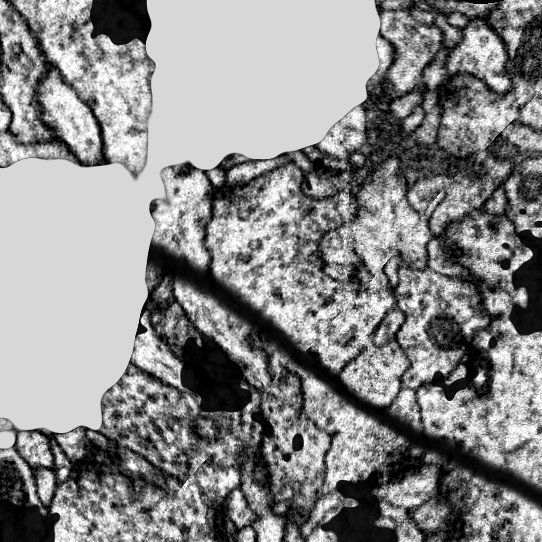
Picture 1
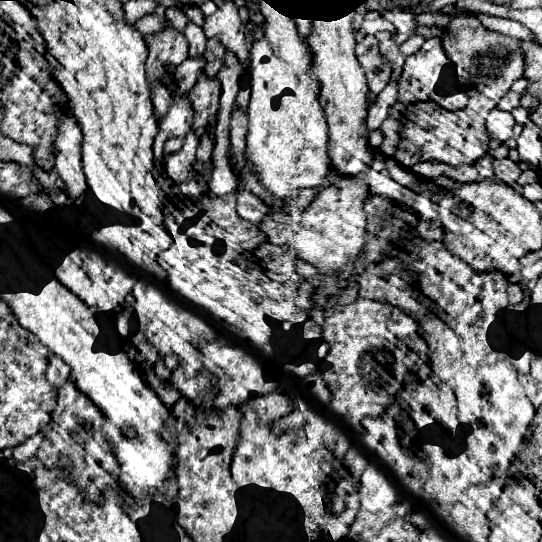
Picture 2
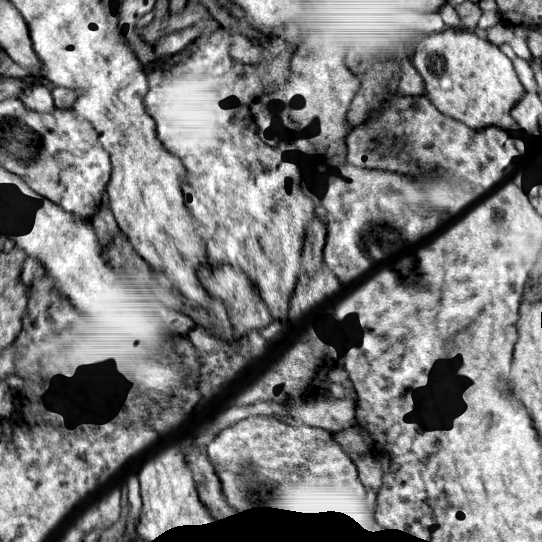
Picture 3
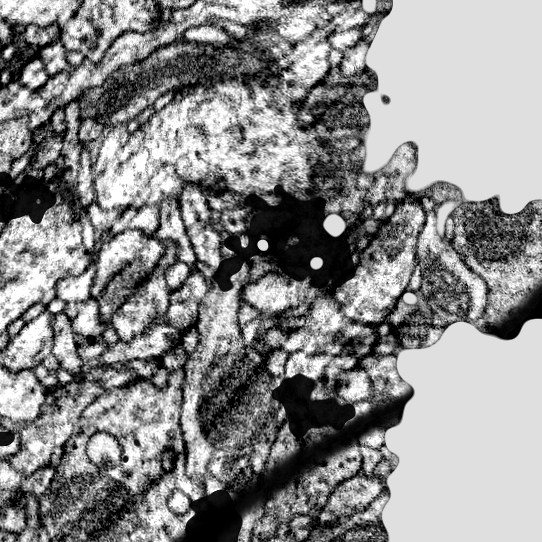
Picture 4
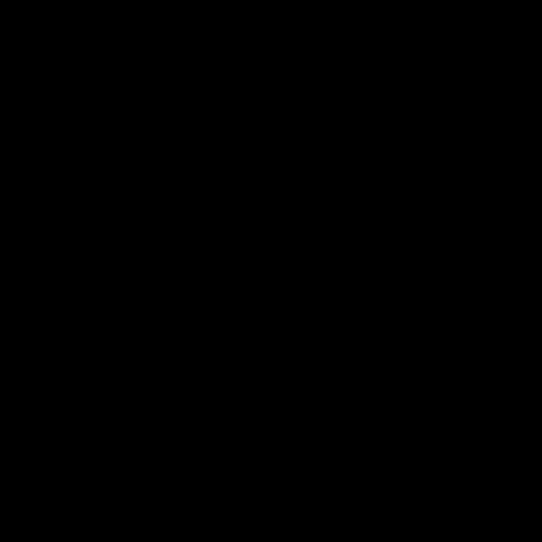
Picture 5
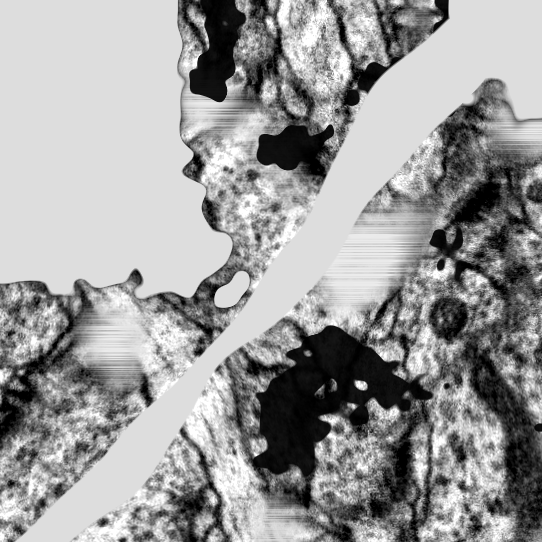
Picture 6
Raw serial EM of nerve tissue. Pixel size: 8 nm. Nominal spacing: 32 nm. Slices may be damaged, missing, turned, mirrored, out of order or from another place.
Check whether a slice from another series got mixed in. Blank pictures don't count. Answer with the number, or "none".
4

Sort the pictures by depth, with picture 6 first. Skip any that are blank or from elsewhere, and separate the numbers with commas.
6, 2, 3, 1

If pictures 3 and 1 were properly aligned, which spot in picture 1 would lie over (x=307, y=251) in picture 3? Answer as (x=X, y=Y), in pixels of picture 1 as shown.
(x=381, y=334)

